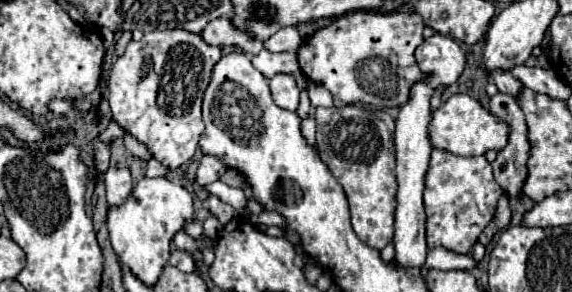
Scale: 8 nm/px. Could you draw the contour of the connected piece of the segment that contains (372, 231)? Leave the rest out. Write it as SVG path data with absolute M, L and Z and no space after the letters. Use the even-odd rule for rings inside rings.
M357 105L317 107L315 121L317 151L323 163L329 163L331 157L331 165L327 167L345 189L345 195L349 199L353 231L361 241L381 251L393 239L395 233L395 121L385 111L369 111ZM339 155L355 155L355 159Z

